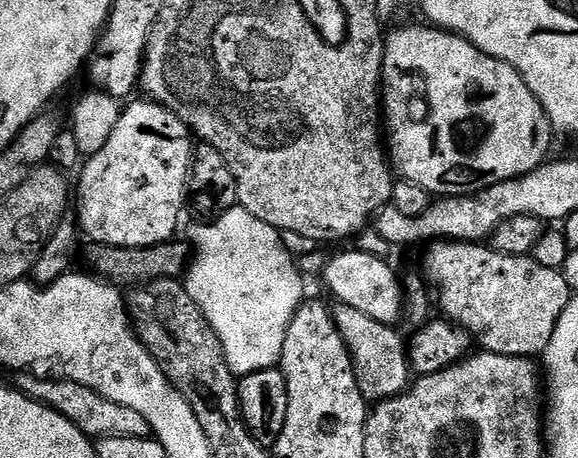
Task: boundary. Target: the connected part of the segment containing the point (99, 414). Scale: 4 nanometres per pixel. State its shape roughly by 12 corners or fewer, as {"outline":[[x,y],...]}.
{"outline":[[17,376],[30,399],[91,440],[150,435],[150,426],[84,385]]}

